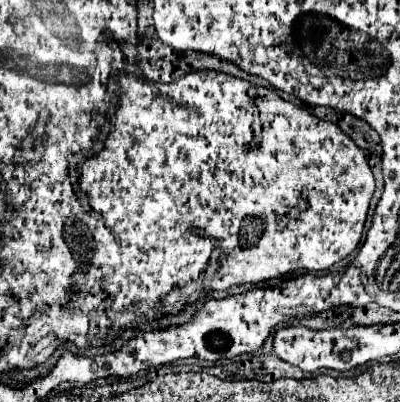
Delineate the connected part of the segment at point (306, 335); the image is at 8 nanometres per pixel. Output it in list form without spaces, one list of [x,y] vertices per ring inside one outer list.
[[[282,327],[274,335],[274,351],[276,355],[302,371],[318,371],[318,369],[336,369],[346,371],[366,361],[372,361],[374,337],[372,327],[350,327],[350,329],[328,329],[314,331],[308,327]]]

